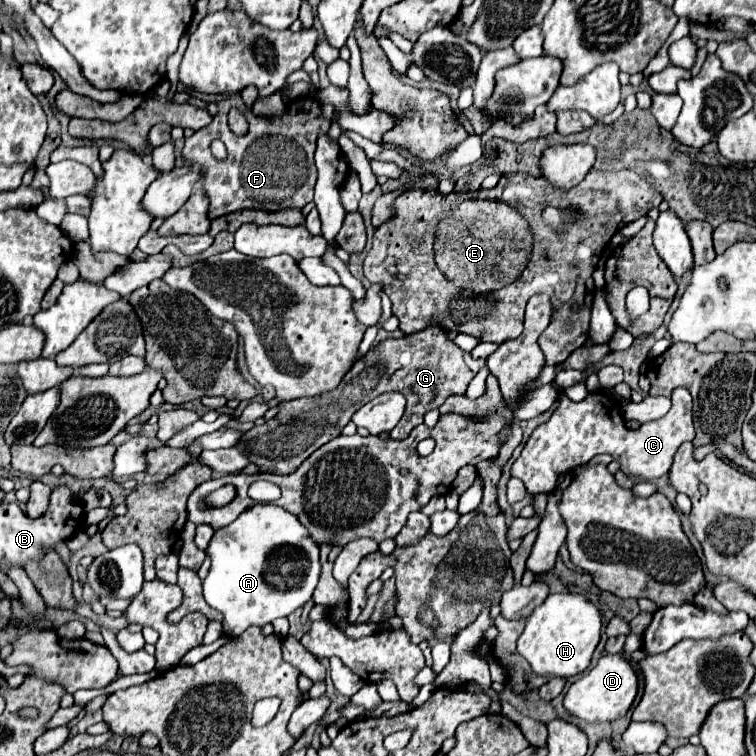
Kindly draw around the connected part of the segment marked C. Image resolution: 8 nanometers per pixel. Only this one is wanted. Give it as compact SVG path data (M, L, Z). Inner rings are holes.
M686 388L674 390L672 408L666 416L646 422L638 430L630 430L624 424L620 404L604 392L590 392L582 402L572 402L568 396L560 394L556 404L558 408L550 414L550 418L530 434L522 454L514 460L510 470L512 476L524 482L530 494L554 492L560 474L572 472L596 454L610 454L616 462L620 462L620 472L632 480L658 480L670 470L678 446L694 438L692 396Z

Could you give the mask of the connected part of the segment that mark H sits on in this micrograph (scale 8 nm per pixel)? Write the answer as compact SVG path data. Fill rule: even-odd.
M550 594L526 620L526 628L518 640L518 654L526 658L532 672L550 678L570 678L582 674L592 660L600 642L602 620L592 602L578 594Z

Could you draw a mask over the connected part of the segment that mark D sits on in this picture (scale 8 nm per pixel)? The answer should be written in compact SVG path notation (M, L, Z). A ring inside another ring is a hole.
M606 654L598 660L598 664L580 676L564 696L564 708L568 714L584 720L584 722L612 722L622 718L630 704L634 702L638 692L638 678L632 666L620 654Z

